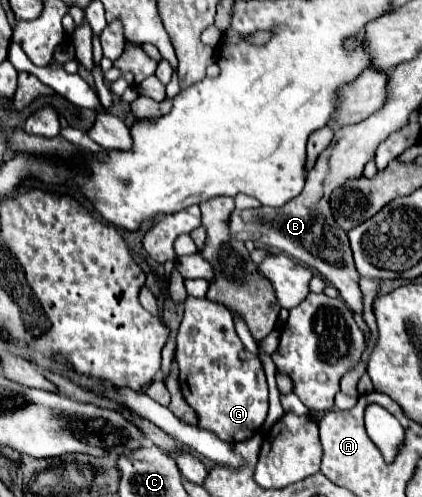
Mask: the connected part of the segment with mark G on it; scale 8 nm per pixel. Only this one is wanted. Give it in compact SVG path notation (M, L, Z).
M187 297L177 335L177 361L179 385L185 401L199 415L199 427L217 433L229 443L245 441L261 429L269 409L265 371L261 361L243 347L235 331L233 315L225 305Z

